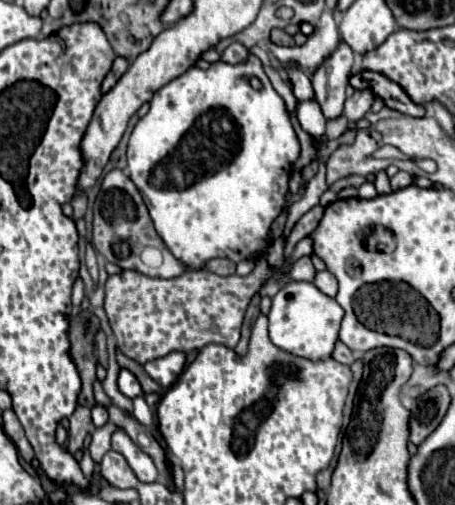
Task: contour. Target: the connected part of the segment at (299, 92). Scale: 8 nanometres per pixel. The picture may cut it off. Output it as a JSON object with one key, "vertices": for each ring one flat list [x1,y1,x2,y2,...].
{"vertices":[[295,63,291,65,283,65,287,77,289,77,289,83,293,87,293,95,295,99,301,103,301,101,311,101,315,99,315,91,313,91,313,85,311,85,311,77]]}

